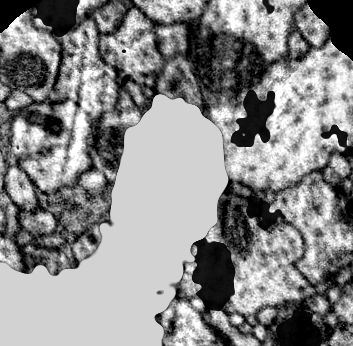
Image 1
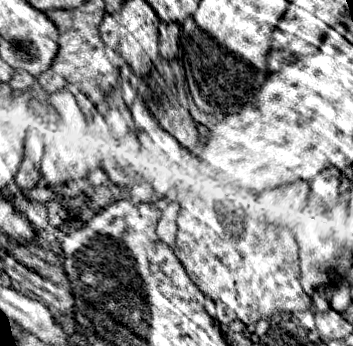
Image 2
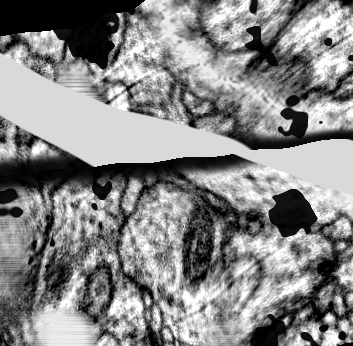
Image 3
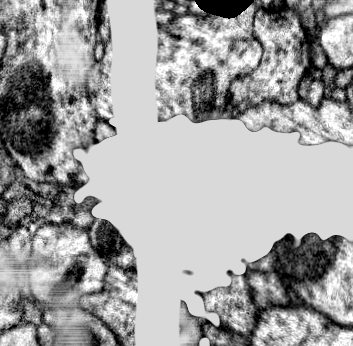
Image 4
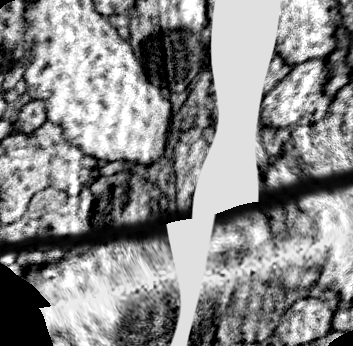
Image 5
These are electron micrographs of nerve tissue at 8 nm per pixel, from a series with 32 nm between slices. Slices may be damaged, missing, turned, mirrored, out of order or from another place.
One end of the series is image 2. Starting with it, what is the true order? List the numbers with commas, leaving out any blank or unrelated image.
2, 5, 4, 1, 3

